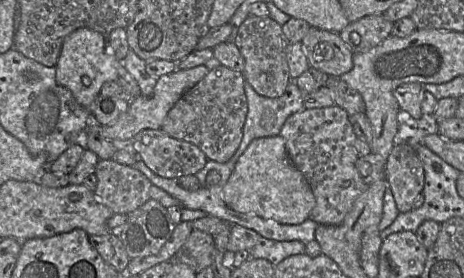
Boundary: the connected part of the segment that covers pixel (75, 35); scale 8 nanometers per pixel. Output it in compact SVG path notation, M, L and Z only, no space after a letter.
M78 28L65 37L55 68L57 83L70 90L75 100L89 112L92 102L107 81L117 82L129 101L142 95L134 77L112 54L106 37L89 28Z

